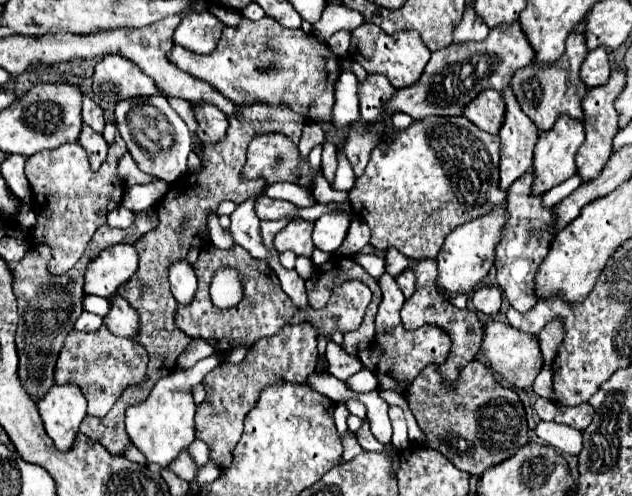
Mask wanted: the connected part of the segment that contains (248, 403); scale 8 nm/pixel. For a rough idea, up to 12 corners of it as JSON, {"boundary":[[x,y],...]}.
{"boundary":[[286,326],[202,380],[196,438],[226,472],[242,420],[274,380],[316,368],[316,330]]}

